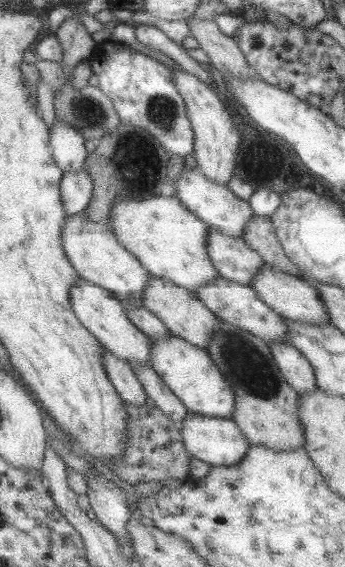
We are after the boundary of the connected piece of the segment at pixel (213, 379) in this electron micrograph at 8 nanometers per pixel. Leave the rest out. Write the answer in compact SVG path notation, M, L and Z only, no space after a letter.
M171 334L169 338L151 339L149 362L161 380L191 413L231 419L235 408L235 393L229 386L227 377L221 373L206 350Z

